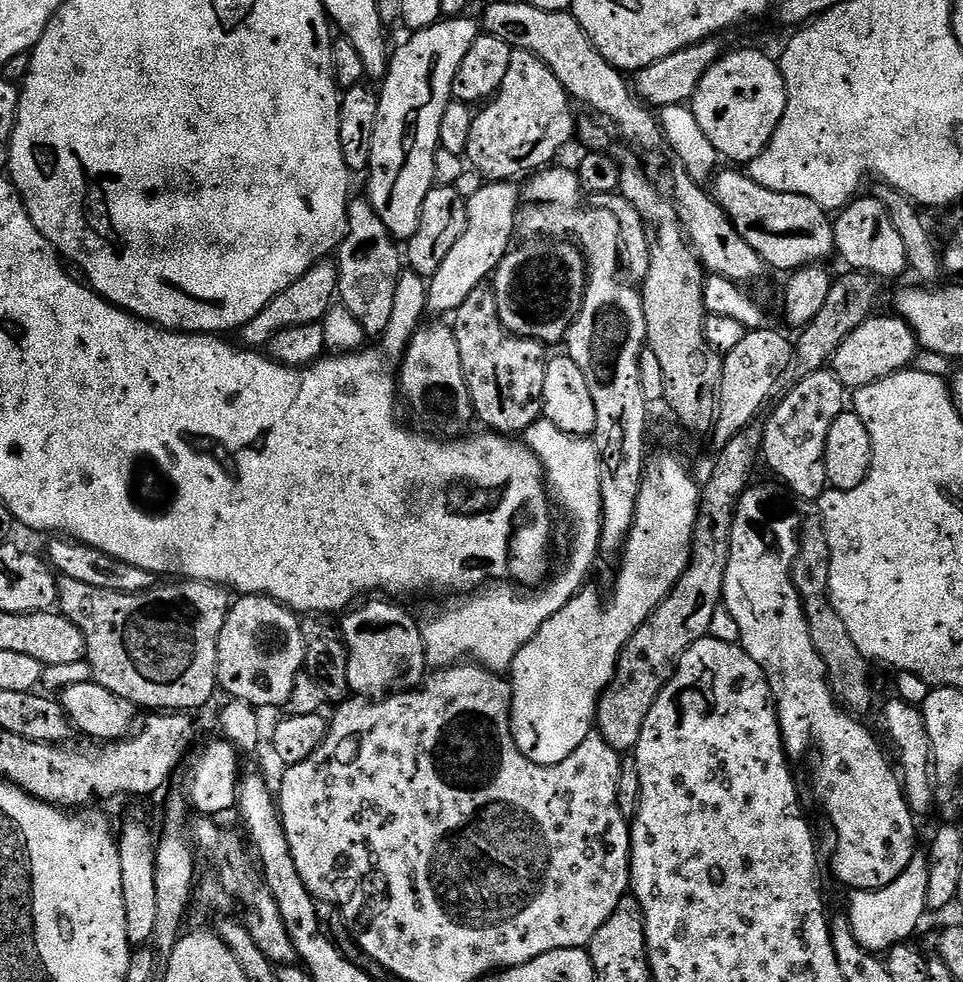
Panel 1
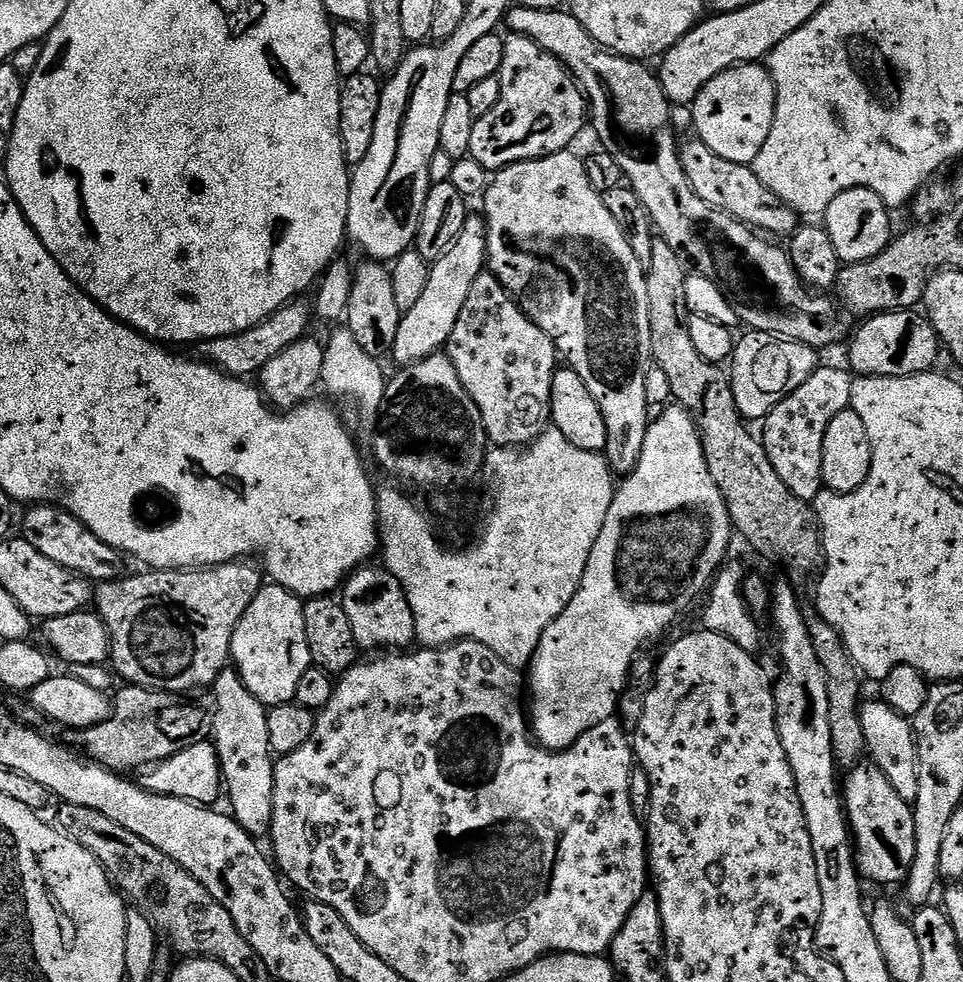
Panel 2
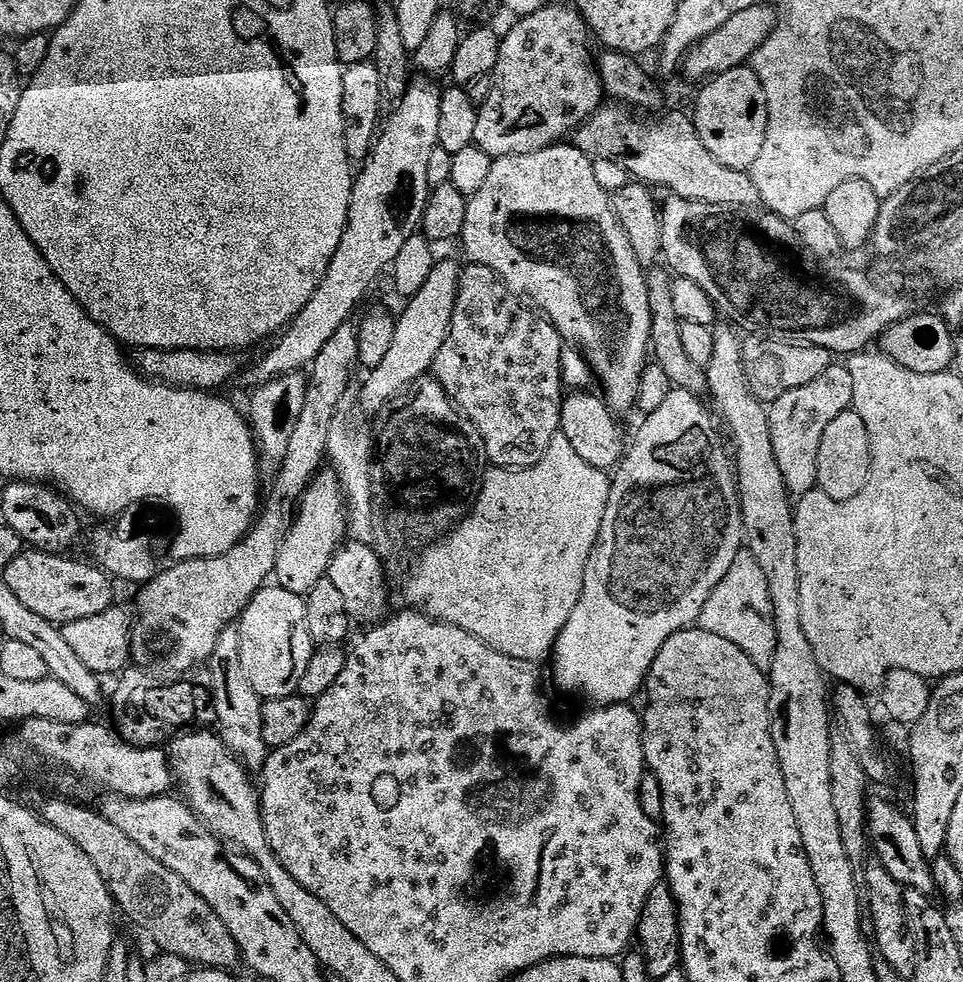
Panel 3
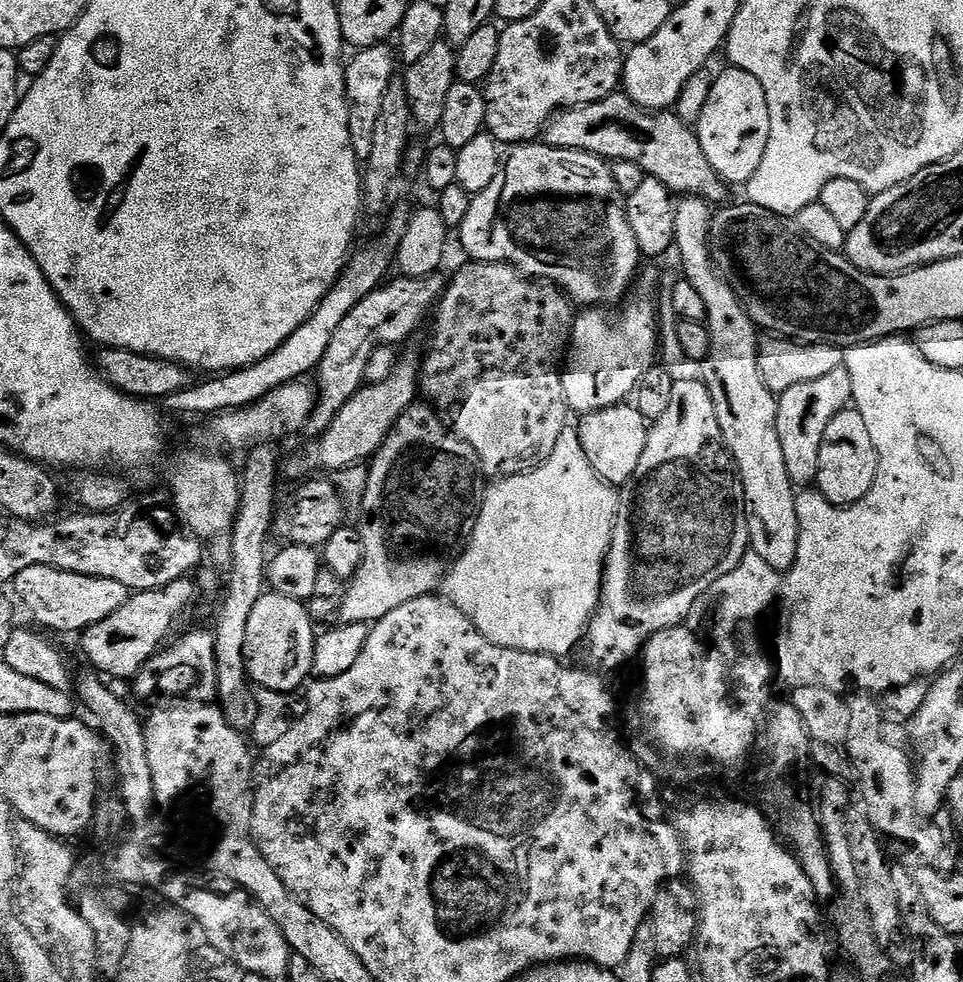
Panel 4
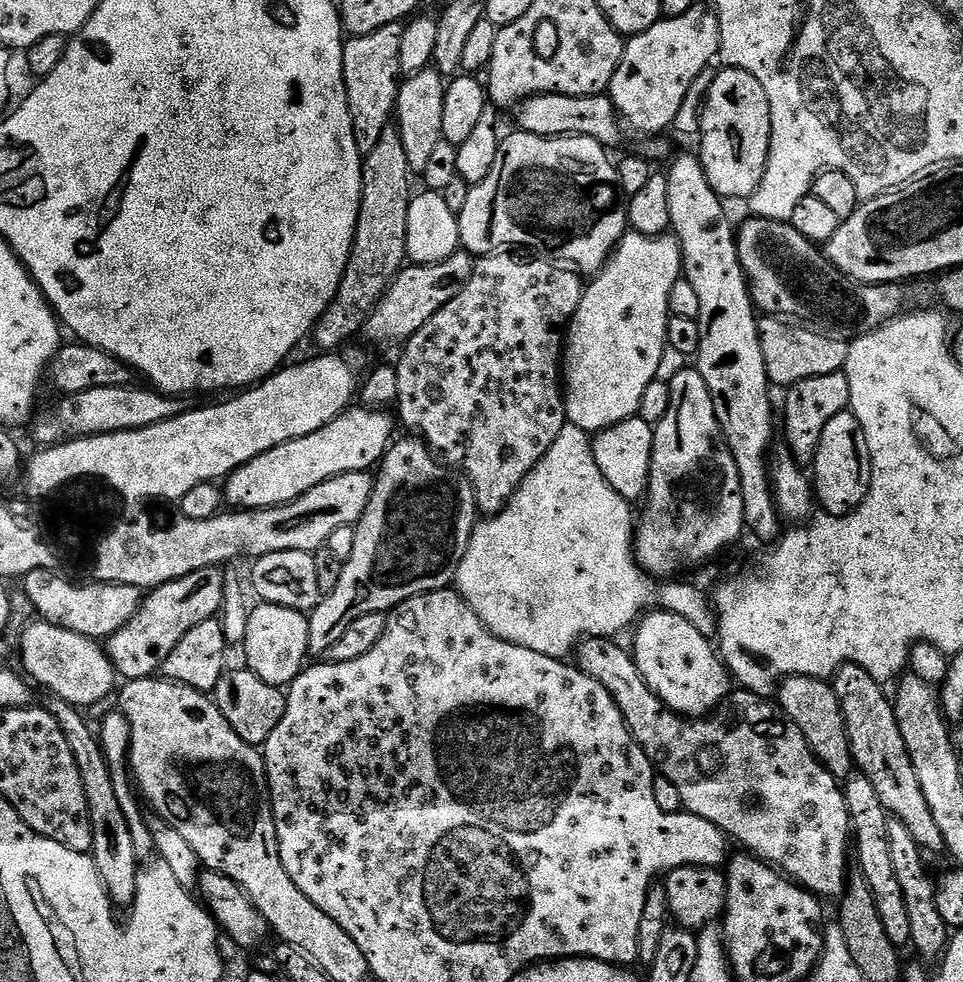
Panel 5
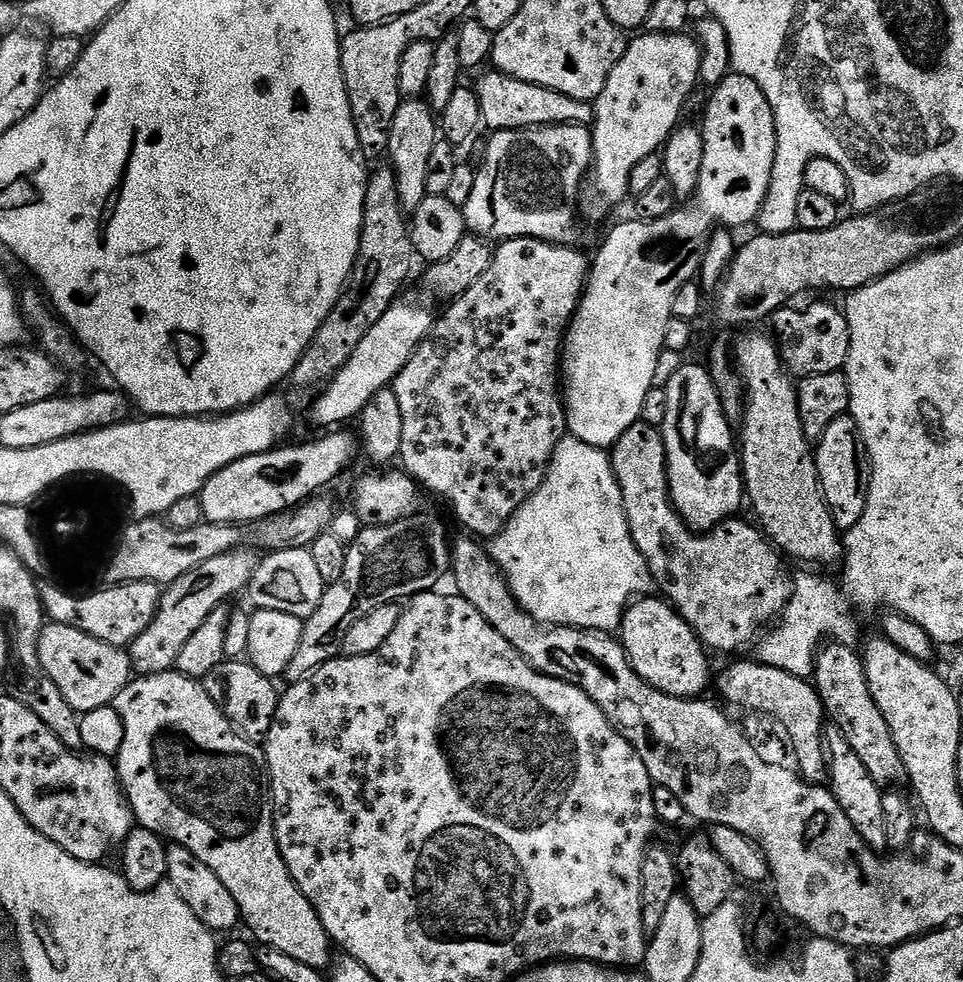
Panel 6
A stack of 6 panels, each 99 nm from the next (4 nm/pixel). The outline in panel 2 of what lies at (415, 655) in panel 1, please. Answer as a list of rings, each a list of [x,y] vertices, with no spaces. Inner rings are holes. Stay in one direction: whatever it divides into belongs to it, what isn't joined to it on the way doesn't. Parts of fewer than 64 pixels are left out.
[[[361,566],[344,581],[342,585],[342,603],[346,610],[346,618],[350,618],[350,628],[354,640],[361,650],[404,650],[408,643],[416,640],[414,614],[410,610],[410,602],[406,602],[406,594],[387,568],[383,566]]]

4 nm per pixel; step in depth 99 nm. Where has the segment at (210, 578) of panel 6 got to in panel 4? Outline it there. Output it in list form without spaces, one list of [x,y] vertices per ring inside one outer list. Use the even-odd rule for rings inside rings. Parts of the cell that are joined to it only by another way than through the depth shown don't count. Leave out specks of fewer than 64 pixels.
[[[192,578],[176,580],[162,588],[133,591],[128,601],[118,606],[110,618],[94,622],[79,637],[85,658],[93,664],[89,665],[97,673],[109,672],[120,680],[131,681],[142,670],[143,664],[161,650],[176,619],[195,602],[196,592],[198,593],[198,584]]]

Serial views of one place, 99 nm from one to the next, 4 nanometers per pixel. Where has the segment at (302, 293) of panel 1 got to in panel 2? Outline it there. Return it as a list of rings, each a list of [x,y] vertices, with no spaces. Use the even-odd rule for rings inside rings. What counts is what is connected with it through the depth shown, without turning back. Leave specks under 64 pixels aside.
[[[297,298],[290,304],[283,304],[277,312],[270,314],[270,318],[245,332],[203,341],[198,348],[199,359],[211,364],[213,368],[219,368],[227,376],[255,377],[262,370],[262,366],[266,366],[266,362],[271,362],[275,356],[282,354],[286,346],[294,346],[294,342],[309,335],[311,328],[308,327],[314,324],[314,308],[306,301],[307,299]]]

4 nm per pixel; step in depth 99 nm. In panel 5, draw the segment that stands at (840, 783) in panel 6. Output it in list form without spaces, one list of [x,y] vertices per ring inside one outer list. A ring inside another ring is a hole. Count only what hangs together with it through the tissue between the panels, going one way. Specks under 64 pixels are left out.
[[[862,775],[851,777],[844,786],[847,798],[848,814],[852,820],[854,831],[854,848],[858,850],[859,871],[868,882],[876,897],[876,904],[884,925],[892,934],[908,927],[908,911],[904,905],[904,893],[898,886],[898,878],[894,878],[894,865],[890,859],[890,842],[888,841],[889,816],[882,806],[881,799],[875,793],[870,780]]]

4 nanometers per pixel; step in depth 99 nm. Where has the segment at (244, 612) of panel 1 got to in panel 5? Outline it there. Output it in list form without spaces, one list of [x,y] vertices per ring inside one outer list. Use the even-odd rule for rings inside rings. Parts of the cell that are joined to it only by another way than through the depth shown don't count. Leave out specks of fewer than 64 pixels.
[[[267,602],[253,607],[248,613],[246,636],[242,645],[248,659],[247,671],[258,674],[262,682],[270,682],[278,689],[292,683],[306,667],[308,651],[308,616],[297,608],[287,608]]]

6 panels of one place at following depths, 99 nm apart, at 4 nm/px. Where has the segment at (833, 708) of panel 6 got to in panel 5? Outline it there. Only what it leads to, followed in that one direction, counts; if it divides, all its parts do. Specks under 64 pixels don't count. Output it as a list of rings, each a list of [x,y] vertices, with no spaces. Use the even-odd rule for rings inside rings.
[[[843,664],[836,671],[834,687],[846,722],[852,762],[859,775],[870,780],[888,816],[900,820],[902,826],[910,830],[920,849],[928,854],[943,853],[945,846],[942,830],[938,830],[938,822],[934,822],[934,814],[930,814],[926,794],[922,794],[922,786],[918,786],[918,774],[914,774],[914,762],[910,762],[906,742],[902,742],[896,709],[893,701],[884,697],[880,689],[883,688],[881,681],[862,670],[862,666]]]

